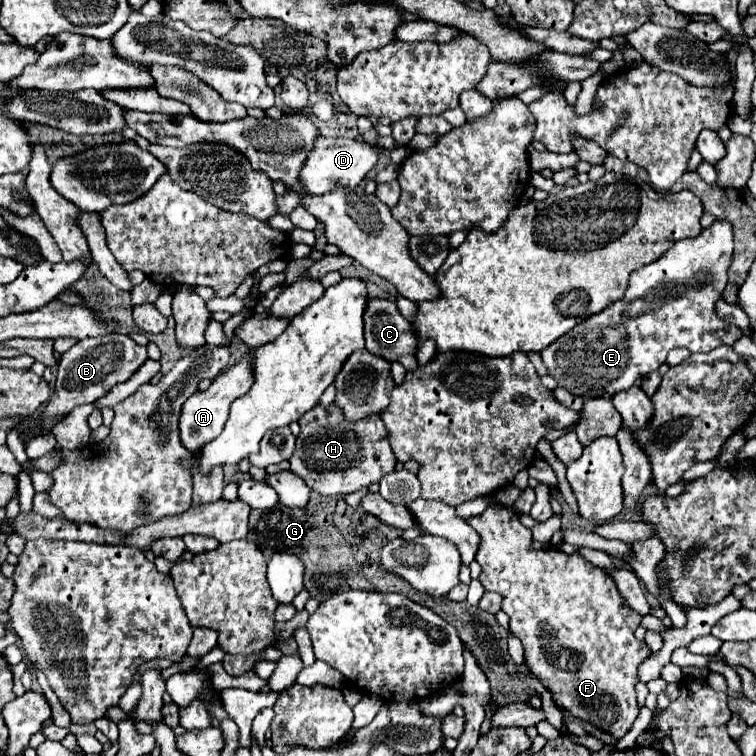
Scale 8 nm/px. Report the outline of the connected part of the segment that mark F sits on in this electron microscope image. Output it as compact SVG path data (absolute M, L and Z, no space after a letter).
M488 507L484 513L468 517L468 525L480 535L476 553L476 561L482 567L480 581L486 589L502 595L502 611L510 617L510 631L524 645L524 659L530 671L550 689L558 707L622 739L640 713L634 691L638 665L650 657L650 647L634 637L642 615L624 603L614 579L582 555L566 555L558 549L532 549L532 531L520 523L520 513L508 507Z

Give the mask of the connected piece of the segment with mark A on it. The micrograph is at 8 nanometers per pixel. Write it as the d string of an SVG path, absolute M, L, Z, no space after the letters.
M250 349L244 353L244 357L240 361L236 361L232 367L228 367L224 373L220 373L206 391L194 393L184 403L182 415L180 415L182 445L192 453L200 453L200 449L208 441L216 439L224 429L224 421L228 421L228 409L230 409L232 401L236 401L236 397L242 397L244 393L248 393L248 387L252 387L252 381L254 381L254 353Z

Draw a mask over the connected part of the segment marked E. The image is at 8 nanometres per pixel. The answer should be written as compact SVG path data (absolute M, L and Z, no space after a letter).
M716 221L698 237L678 241L658 261L636 269L630 275L630 285L626 289L624 299L616 301L602 313L592 315L588 321L582 321L570 333L566 333L540 353L550 375L558 381L560 387L568 389L574 395L580 395L584 399L592 397L610 399L614 393L632 387L638 377L644 377L646 373L660 369L660 365L666 361L668 351L676 347L686 347L690 353L710 353L720 345L734 345L742 337L742 331L736 329L736 325L728 325L724 319L716 315L716 301L722 297L722 291L728 283L732 247L734 247L732 223Z

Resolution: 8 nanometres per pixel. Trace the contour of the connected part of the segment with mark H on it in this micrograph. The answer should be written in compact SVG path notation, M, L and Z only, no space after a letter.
M318 403L298 421L298 425L300 435L296 439L294 455L290 457L290 469L320 495L344 497L378 483L396 467L396 457L388 441L388 429L380 415L368 417L368 421L350 423L340 409L336 409L336 403L330 403L328 407Z

